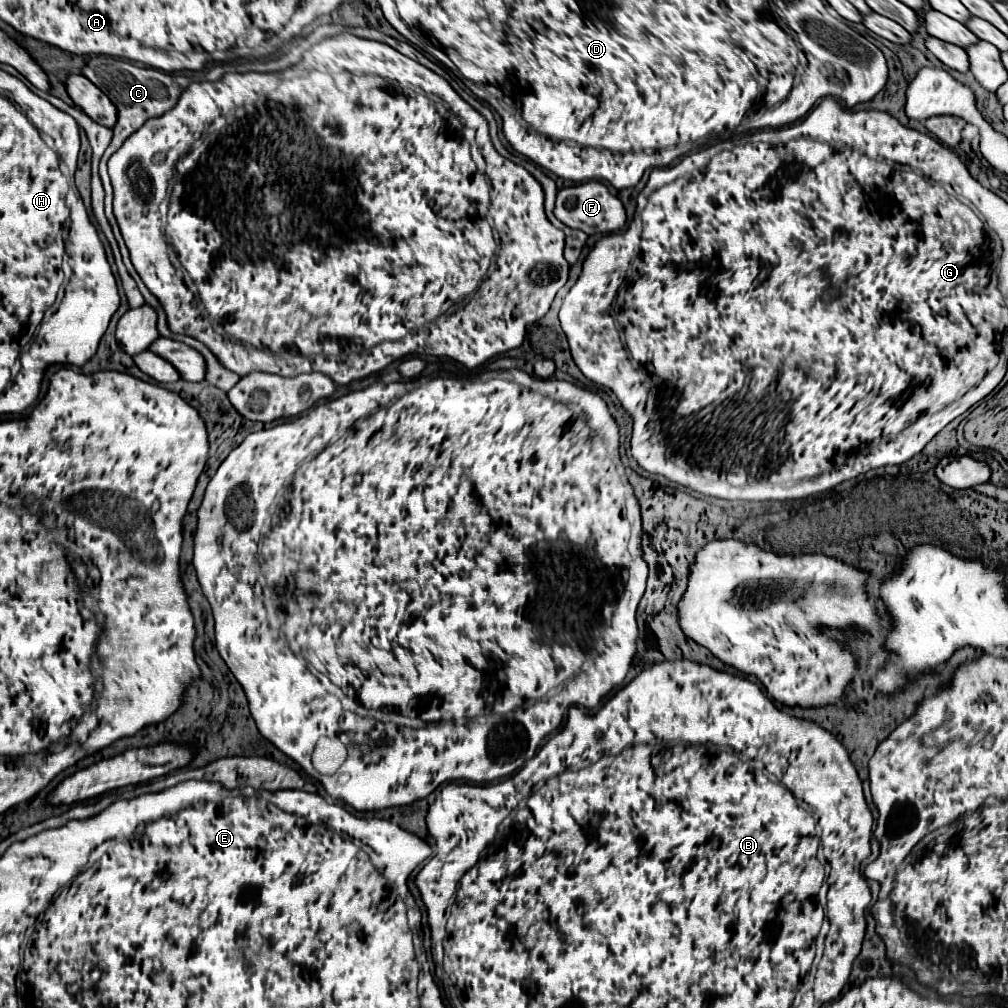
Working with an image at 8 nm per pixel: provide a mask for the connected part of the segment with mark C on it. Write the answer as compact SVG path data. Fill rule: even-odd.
M107 55L91 57L87 61L87 65L83 67L83 75L93 85L97 85L111 99L111 103L115 103L115 107L119 111L117 125L113 127L113 133L115 133L113 141L101 159L103 165L125 143L125 139L129 135L133 135L147 119L153 119L153 111L155 111L155 117L161 117L167 111L171 111L175 107L181 91L183 91L179 85L179 79L175 75L169 75L169 73L163 73L157 69L149 69L149 67L139 67L139 65L133 65L129 61L123 61L117 57L107 57Z

